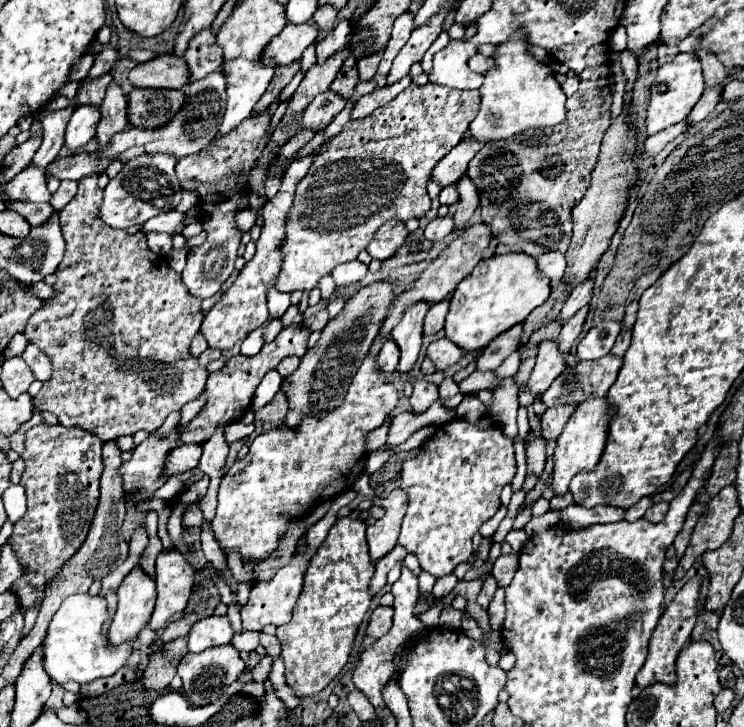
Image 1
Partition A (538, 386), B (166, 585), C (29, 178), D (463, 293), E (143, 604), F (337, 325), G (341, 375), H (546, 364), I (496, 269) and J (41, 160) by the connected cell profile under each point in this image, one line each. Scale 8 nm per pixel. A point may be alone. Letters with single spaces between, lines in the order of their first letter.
A H
B
C
D I
E
F G
J

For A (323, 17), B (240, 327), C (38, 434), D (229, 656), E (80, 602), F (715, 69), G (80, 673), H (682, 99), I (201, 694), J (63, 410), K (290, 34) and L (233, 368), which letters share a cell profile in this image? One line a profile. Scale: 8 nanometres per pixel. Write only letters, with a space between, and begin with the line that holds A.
A
B
C
D I
E G
F
H
J
K
L

